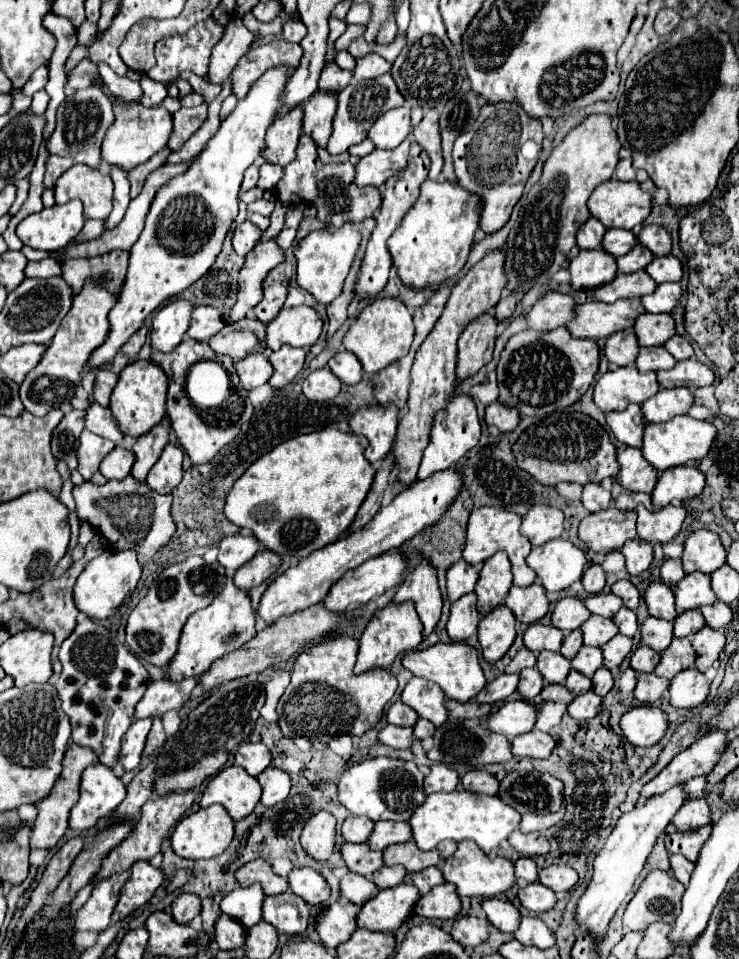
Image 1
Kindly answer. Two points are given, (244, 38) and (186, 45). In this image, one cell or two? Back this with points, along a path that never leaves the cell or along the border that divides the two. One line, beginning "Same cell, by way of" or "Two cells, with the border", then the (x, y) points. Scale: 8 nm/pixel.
Two cells, with the border (208, 79), (210, 57), (214, 46), (216, 46), (221, 41), (221, 38), (223, 37), (225, 31), (225, 27)

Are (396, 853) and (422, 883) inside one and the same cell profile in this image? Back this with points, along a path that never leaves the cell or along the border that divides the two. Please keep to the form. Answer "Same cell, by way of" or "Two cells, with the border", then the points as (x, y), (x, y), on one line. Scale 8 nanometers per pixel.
Two cells, with the border (408, 873), (420, 872), (421, 870), (428, 868), (429, 866), (440, 867)

